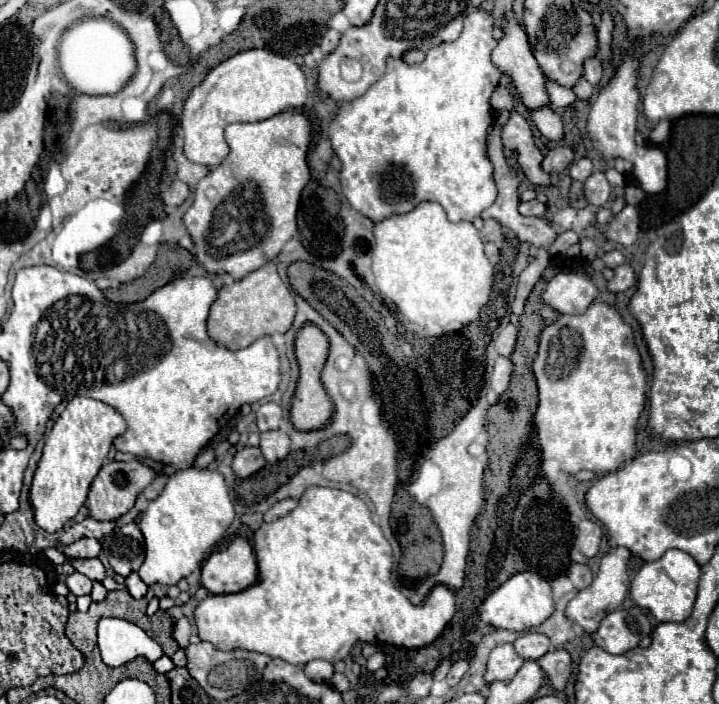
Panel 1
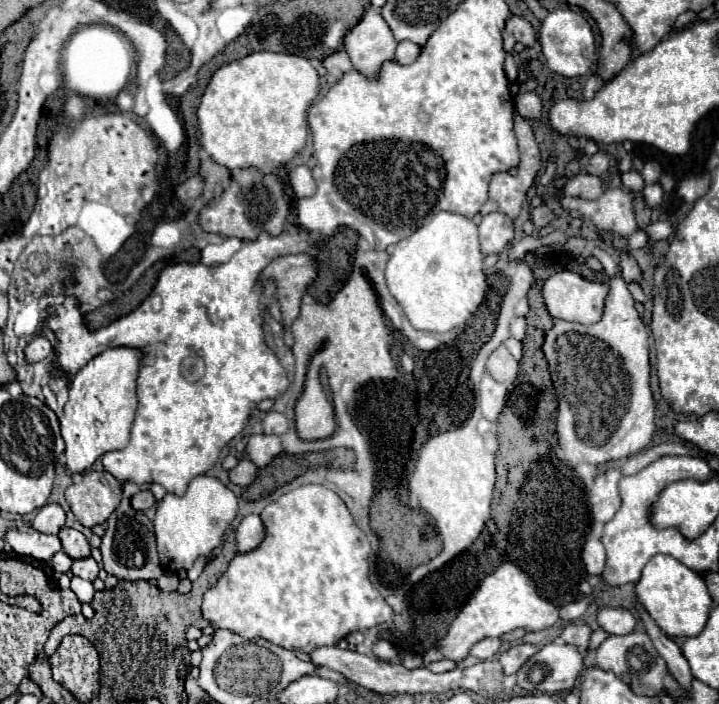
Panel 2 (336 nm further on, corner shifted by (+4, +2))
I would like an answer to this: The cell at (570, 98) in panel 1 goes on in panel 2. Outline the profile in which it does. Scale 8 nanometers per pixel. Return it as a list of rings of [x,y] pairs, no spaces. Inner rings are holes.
[[[511,17],[507,21],[507,27],[503,31],[503,41],[505,41],[505,51],[513,53],[513,45],[519,41],[525,47],[531,47],[533,43],[537,43],[537,33],[533,31],[533,27],[529,25],[529,21],[525,21],[523,17]]]

